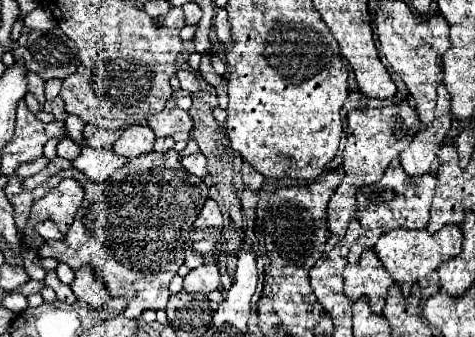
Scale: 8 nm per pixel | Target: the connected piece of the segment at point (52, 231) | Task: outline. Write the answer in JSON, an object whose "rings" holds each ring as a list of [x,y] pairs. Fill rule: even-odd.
{"rings":[[[40,221],[38,225],[36,225],[36,231],[42,235],[42,239],[46,239],[46,241],[60,241],[60,239],[64,239],[64,235],[60,233],[60,229],[56,227],[56,223],[54,221]]]}

